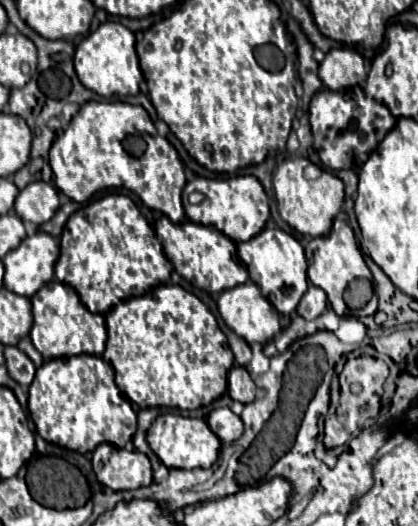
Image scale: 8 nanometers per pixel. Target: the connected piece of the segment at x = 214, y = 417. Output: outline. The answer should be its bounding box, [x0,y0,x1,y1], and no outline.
[208,408,244,442]

